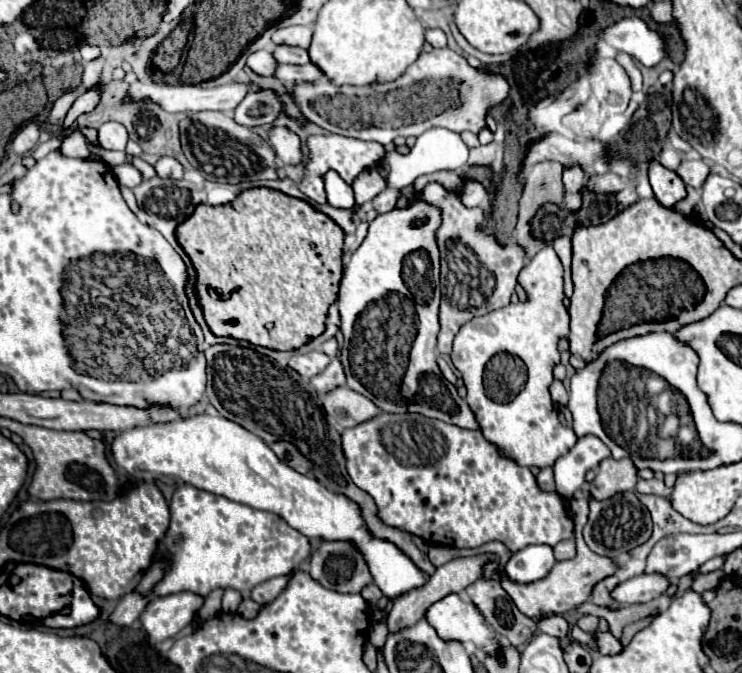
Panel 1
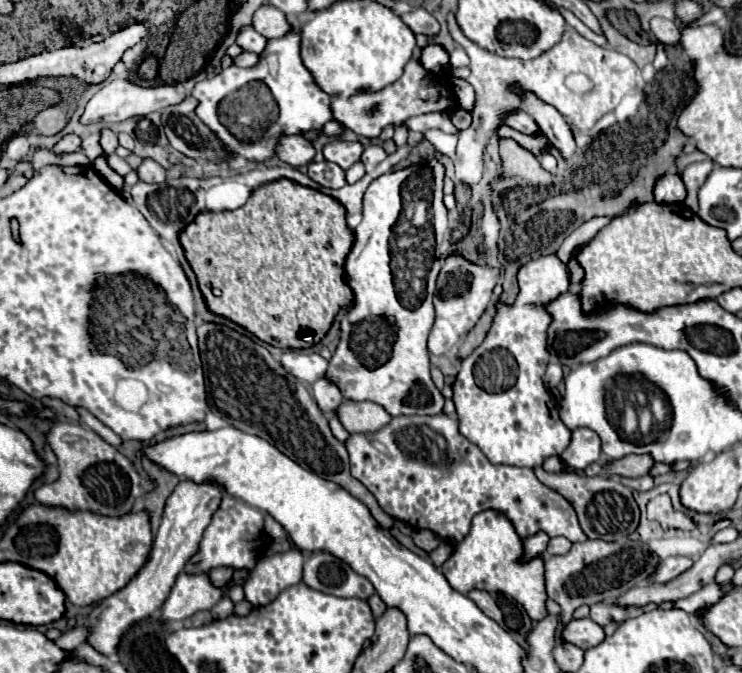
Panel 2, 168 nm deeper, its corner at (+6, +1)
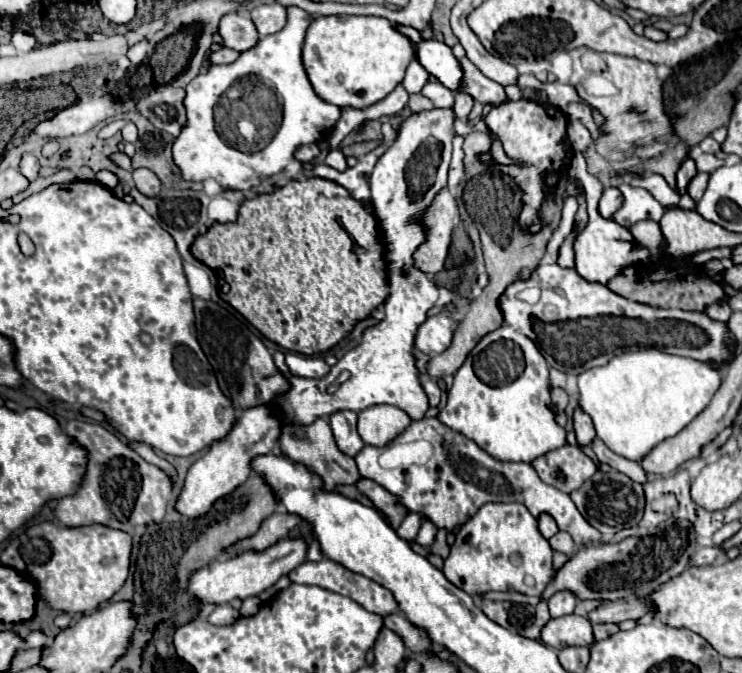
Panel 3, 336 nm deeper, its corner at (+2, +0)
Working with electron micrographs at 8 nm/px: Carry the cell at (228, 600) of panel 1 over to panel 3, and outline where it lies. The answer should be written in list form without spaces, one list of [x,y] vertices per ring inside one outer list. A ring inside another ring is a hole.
[[[226,603],[226,605],[218,605],[218,607],[208,615],[208,623],[212,623],[212,625],[232,625],[238,617],[240,617],[240,613]]]

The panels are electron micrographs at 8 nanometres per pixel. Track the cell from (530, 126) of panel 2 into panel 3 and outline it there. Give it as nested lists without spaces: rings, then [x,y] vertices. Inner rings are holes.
[[[468,57],[460,59],[460,67],[462,67],[462,83],[460,89],[470,93],[476,101],[480,103],[490,103],[490,105],[500,105],[506,99],[504,89],[500,83],[488,79],[486,75],[482,75],[476,65],[472,65],[472,61],[468,61]]]

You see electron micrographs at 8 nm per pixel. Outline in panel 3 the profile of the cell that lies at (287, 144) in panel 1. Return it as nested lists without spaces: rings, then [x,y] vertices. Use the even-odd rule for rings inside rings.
[[[312,143],[312,145],[302,145],[302,147],[296,151],[296,159],[298,159],[298,161],[314,161],[318,153],[320,153],[320,149],[318,149],[316,143]]]

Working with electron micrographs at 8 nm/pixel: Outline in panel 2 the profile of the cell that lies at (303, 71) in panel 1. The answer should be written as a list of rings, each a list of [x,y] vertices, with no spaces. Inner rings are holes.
[[[242,52],[240,56],[234,58],[234,64],[242,66],[242,68],[252,68],[252,66],[258,64],[258,60],[260,60],[258,54],[254,54],[254,52]]]

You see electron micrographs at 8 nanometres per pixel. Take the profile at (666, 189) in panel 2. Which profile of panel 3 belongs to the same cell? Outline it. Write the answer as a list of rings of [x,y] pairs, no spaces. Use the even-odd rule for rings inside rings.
[[[686,157],[686,159],[680,163],[678,175],[676,175],[676,181],[678,181],[676,191],[678,191],[678,193],[686,193],[686,185],[688,185],[688,181],[690,181],[696,173],[698,173],[698,171],[696,171],[694,159],[692,159],[692,157]]]

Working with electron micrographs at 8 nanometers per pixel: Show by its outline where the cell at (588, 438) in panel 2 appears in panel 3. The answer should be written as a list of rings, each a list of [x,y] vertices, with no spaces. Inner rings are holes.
[[[576,409],[572,421],[574,421],[574,433],[576,433],[576,439],[578,439],[578,445],[590,445],[596,437],[592,419],[582,409]]]

